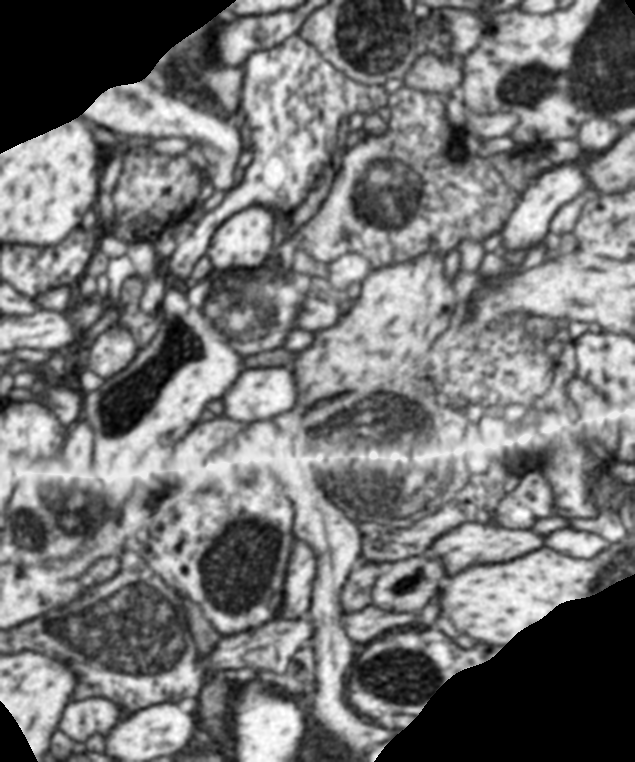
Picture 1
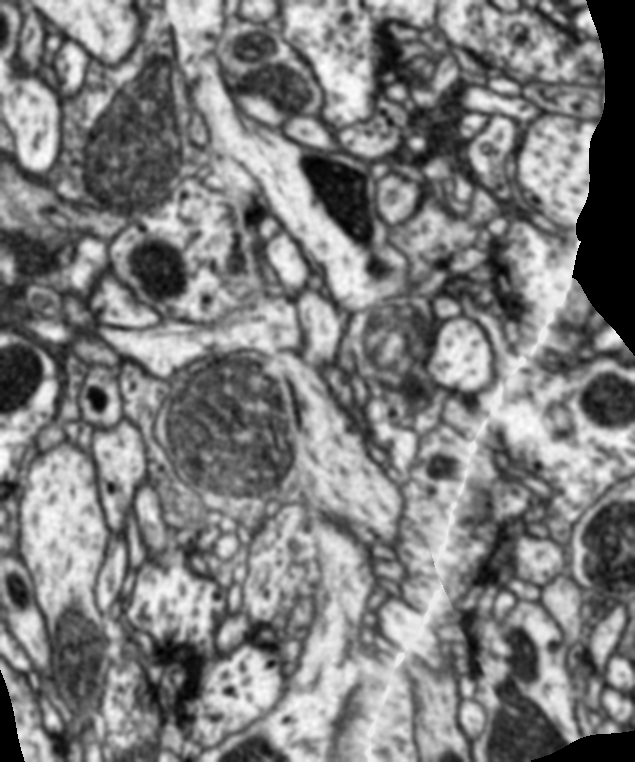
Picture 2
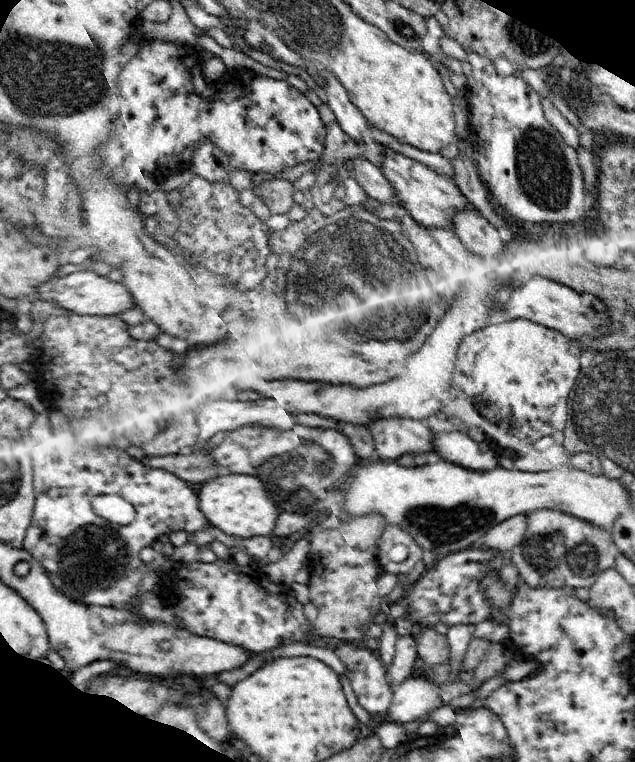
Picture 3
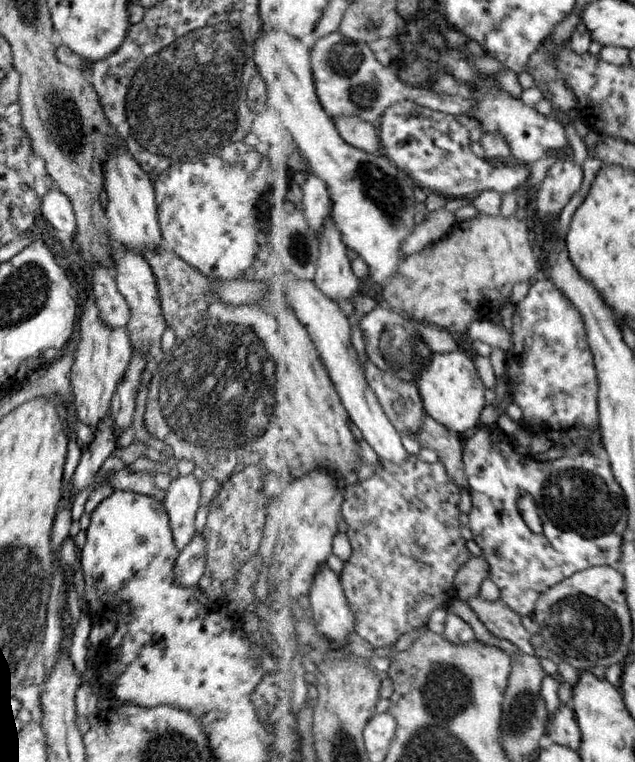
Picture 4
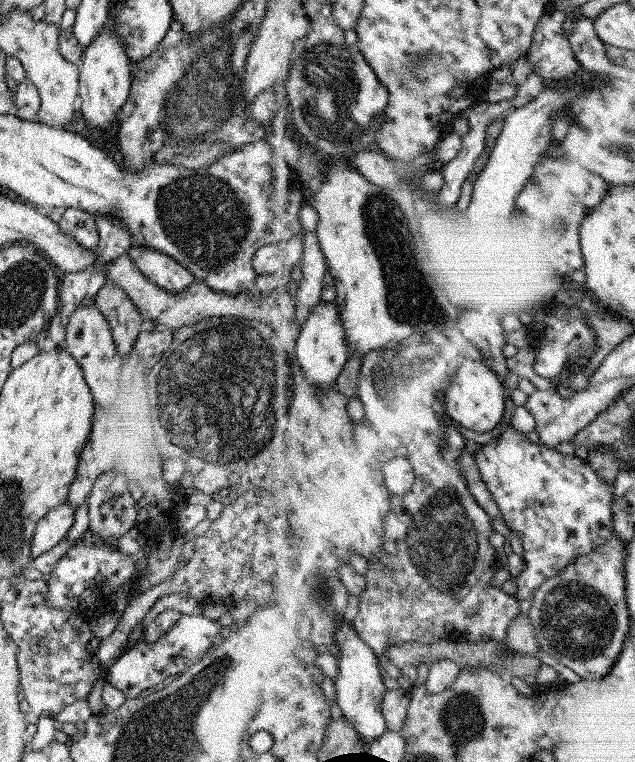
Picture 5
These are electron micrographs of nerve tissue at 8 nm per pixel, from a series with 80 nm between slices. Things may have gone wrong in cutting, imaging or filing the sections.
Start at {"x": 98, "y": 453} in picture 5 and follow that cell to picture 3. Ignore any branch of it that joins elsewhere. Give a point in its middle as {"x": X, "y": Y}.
{"x": 432, "y": 198}

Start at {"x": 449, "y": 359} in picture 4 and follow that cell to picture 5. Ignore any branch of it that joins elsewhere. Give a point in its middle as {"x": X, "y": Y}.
{"x": 476, "y": 400}

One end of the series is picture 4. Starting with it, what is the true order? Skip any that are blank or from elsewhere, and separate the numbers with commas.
4, 3, 2, 1, 5

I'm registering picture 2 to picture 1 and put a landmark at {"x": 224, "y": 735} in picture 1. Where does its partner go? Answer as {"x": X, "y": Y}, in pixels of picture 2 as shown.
{"x": 14, "y": 217}

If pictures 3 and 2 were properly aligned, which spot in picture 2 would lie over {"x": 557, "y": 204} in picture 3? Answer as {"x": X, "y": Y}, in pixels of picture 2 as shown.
{"x": 21, "y": 350}

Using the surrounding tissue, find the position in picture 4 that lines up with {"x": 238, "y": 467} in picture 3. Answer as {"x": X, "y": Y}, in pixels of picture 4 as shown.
{"x": 422, "y": 412}

